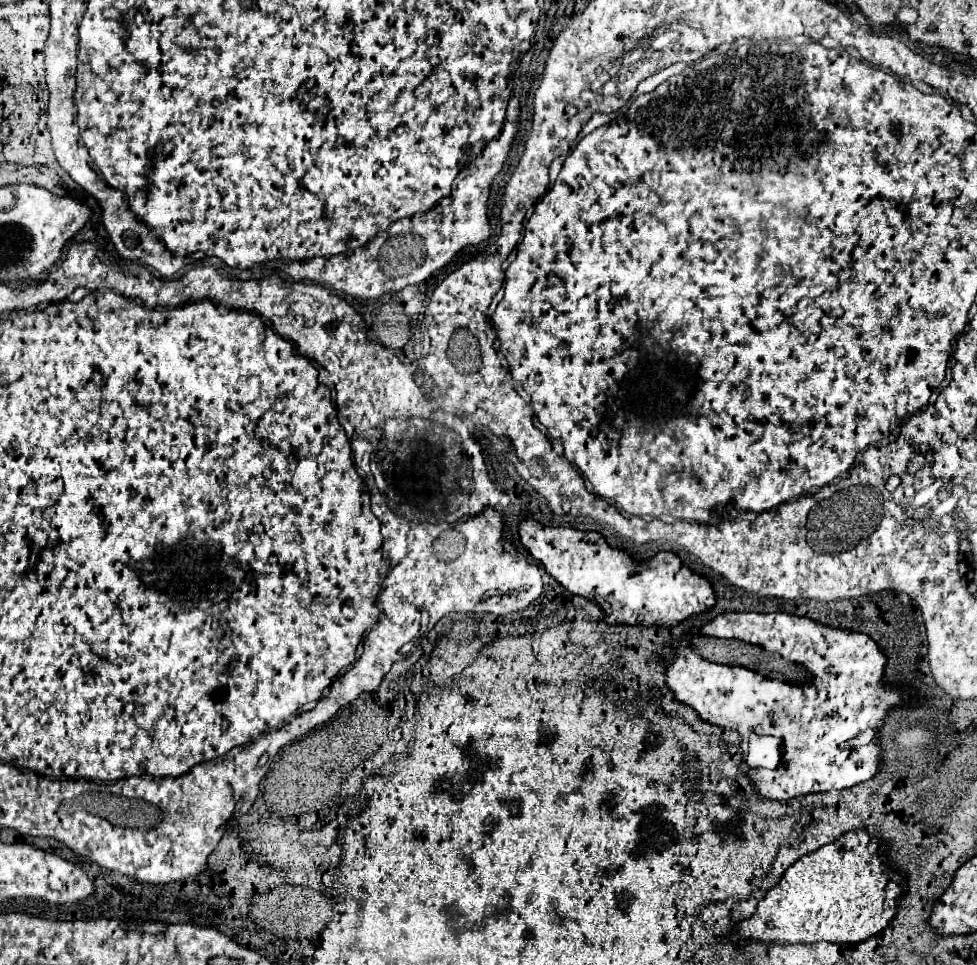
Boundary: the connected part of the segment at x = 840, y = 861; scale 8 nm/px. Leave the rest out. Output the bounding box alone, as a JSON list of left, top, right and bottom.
[718,831,904,945]

